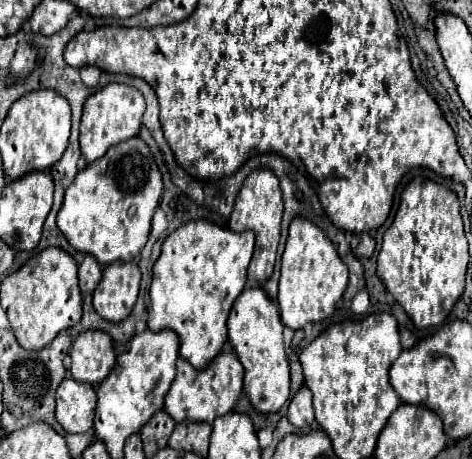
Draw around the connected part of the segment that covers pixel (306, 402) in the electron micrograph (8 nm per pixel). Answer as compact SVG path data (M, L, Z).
M303 384L301 390L293 396L289 410L287 410L287 420L295 426L295 428L309 428L313 424L313 404L311 404L311 390Z

